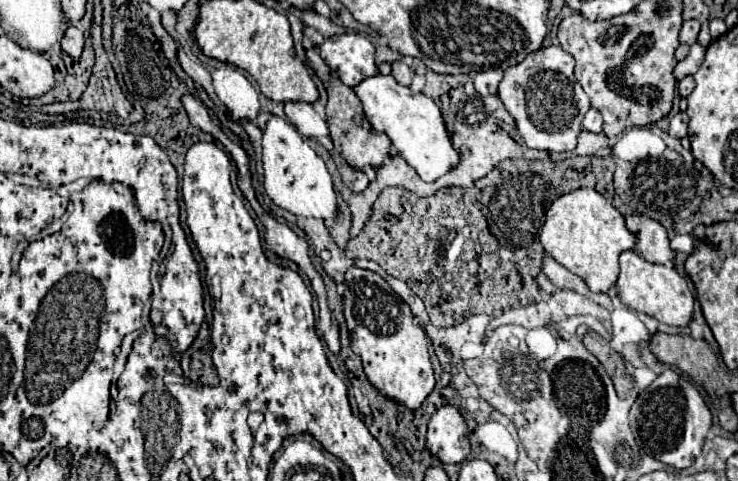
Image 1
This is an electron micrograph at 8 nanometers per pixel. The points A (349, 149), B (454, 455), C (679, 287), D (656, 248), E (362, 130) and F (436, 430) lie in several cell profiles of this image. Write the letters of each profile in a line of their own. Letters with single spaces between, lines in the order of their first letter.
A E
B F
C
D

